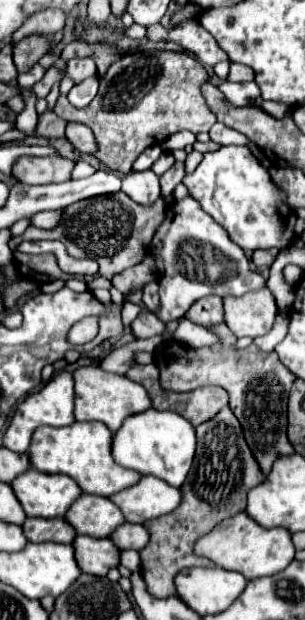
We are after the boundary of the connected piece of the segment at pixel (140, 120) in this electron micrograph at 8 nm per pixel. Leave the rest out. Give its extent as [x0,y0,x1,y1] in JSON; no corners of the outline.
[54,50,216,176]

